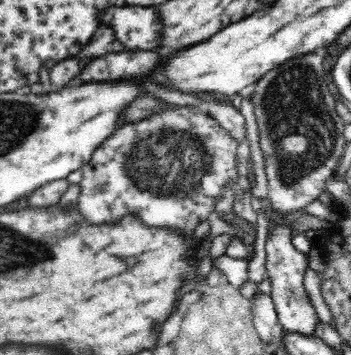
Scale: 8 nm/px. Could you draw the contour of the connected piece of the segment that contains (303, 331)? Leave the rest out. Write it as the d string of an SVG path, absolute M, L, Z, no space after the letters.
M251 171L250 188L252 191L252 206L258 214L263 214L265 218L270 222L268 230L268 239L265 240L266 249L266 275L270 279L272 287L272 301L278 315L279 323L289 333L298 333L301 335L313 335L321 324L315 307L311 305L308 294L303 285L305 281L305 271L308 269L307 255L295 250L293 244L291 244L291 238L295 235L295 229L291 224L278 224L275 223L278 219L286 219L288 214L281 213L277 215L274 209L271 207L271 203L268 198L259 198L253 194L255 189L256 175L255 171Z

